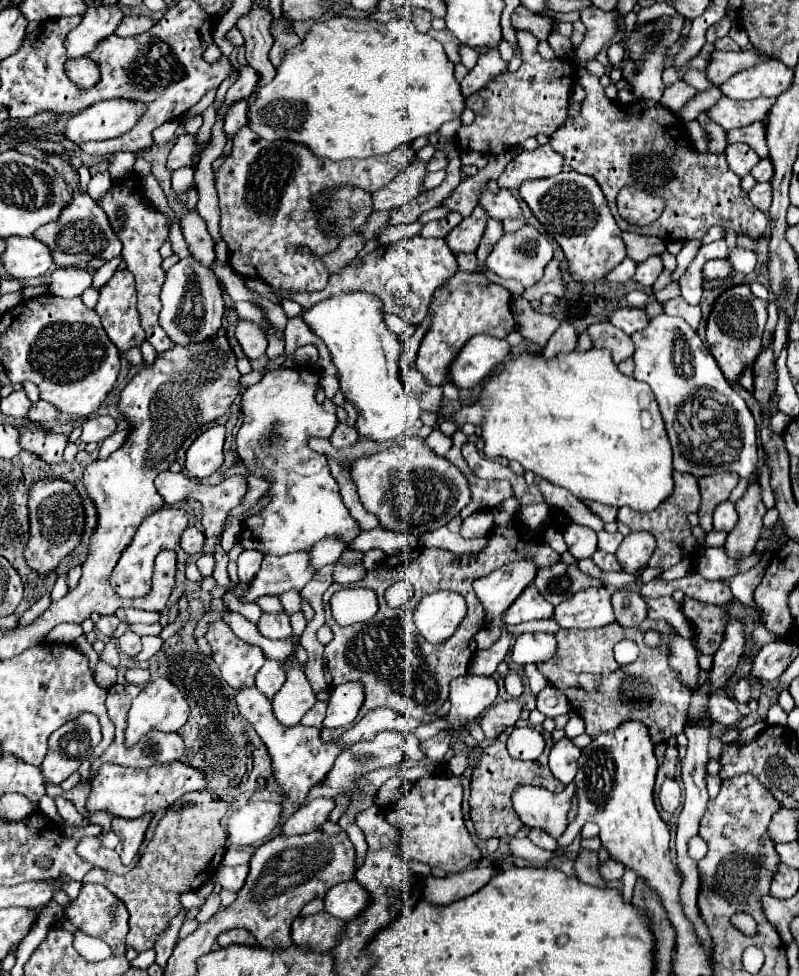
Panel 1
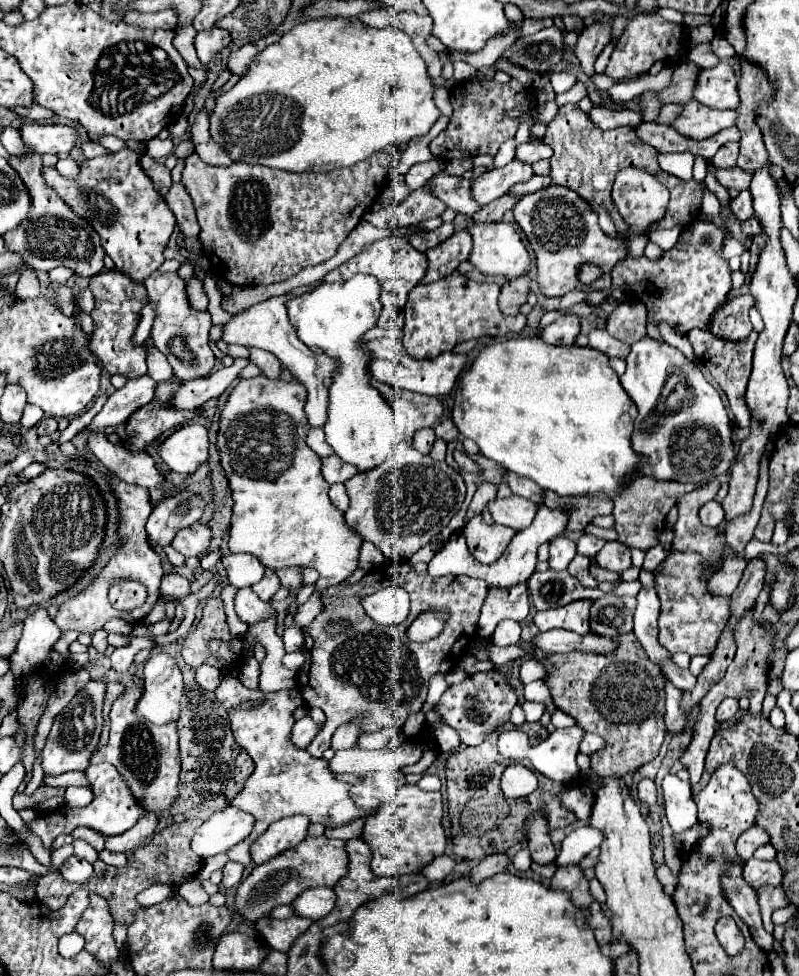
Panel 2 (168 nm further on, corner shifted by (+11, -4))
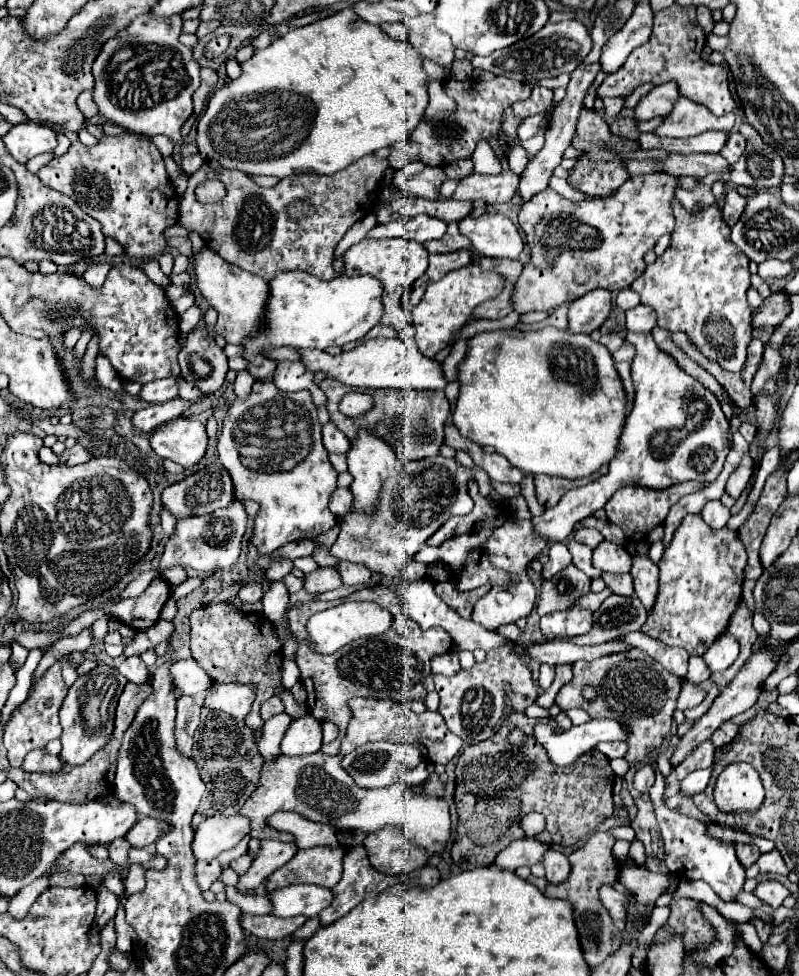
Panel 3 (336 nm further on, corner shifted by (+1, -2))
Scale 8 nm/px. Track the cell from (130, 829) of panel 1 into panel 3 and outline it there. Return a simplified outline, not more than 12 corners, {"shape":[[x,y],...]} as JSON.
{"shape":[[139,818],[127,832],[135,848],[149,846],[169,832],[169,824],[155,818]]}

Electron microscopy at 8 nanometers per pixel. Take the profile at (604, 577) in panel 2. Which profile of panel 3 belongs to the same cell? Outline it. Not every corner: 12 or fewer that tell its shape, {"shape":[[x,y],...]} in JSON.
{"shape":[[609,574],[601,578],[613,594],[635,594],[629,574]]}

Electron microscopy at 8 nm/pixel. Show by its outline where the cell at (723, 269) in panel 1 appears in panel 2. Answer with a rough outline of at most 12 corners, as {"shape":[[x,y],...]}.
{"shape":[[695,220],[661,260],[611,272],[647,318],[707,330],[731,290],[725,228]]}

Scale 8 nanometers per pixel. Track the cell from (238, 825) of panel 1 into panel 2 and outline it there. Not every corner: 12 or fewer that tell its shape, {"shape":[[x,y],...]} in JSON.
{"shape":[[227,806],[199,826],[191,848],[203,860],[253,830],[253,816]]}

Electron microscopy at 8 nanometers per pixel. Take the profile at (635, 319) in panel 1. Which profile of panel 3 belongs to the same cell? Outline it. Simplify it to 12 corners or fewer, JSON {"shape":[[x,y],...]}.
{"shape":[[639,304],[627,310],[629,332],[651,332],[655,310]]}

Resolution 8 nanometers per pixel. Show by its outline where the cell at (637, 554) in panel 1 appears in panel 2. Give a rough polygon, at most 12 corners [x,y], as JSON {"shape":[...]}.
{"shape":[[607,542],[595,556],[605,570],[621,574],[631,566],[631,548]]}

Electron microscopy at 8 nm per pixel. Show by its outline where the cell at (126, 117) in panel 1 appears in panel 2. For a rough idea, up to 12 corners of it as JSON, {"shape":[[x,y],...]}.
{"shape":[[25,124],[23,140],[37,154],[69,152],[79,128]]}

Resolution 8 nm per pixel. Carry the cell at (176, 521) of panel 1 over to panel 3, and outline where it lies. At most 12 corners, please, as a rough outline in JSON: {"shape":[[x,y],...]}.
{"shape":[[221,464],[167,486],[163,506],[177,518],[231,504],[233,480]]}

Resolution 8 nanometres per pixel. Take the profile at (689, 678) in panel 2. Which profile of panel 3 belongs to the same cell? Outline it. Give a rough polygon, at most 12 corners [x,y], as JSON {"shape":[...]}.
{"shape":[[629,632],[625,640],[683,678],[689,654],[667,646],[643,632]]}

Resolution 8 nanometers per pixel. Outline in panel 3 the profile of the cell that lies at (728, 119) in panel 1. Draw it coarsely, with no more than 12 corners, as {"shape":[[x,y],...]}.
{"shape":[[679,98],[657,136],[689,138],[731,132],[735,114],[715,116]]}

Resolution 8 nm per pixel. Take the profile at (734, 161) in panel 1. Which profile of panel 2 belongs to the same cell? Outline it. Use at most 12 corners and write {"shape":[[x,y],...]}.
{"shape":[[739,144],[719,148],[711,158],[715,168],[737,166]]}

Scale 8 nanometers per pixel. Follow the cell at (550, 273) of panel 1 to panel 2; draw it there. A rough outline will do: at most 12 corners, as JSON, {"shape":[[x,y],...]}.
{"shape":[[531,278],[507,280],[501,288],[499,308],[515,316],[527,302]]}

